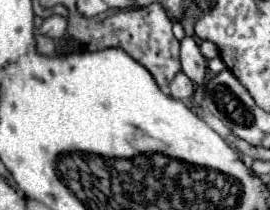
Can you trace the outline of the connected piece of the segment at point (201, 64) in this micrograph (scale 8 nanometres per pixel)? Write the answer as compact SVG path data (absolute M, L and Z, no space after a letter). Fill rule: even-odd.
M189 36L181 40L181 70L195 82L201 84L207 70L207 60L203 58L197 42Z

